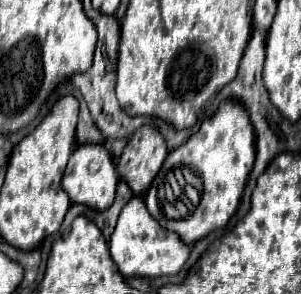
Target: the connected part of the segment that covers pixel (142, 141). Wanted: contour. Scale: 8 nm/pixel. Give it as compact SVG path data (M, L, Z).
M143 126L129 138L117 162L117 174L129 184L135 196L141 196L151 186L167 154L163 136L155 128Z

